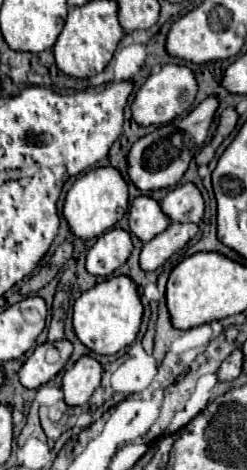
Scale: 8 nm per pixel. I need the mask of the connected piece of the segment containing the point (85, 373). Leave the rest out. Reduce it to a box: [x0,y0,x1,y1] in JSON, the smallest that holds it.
[62,356,102,406]

